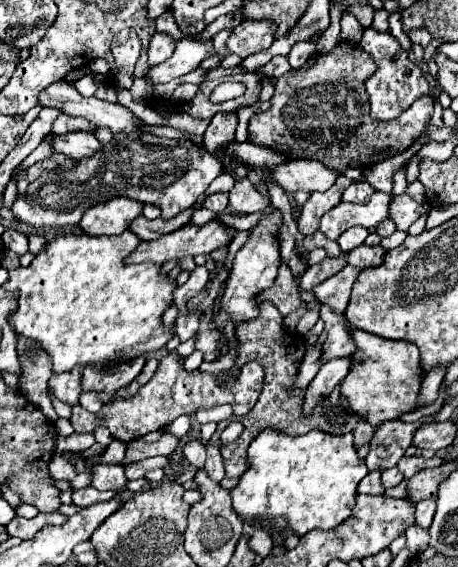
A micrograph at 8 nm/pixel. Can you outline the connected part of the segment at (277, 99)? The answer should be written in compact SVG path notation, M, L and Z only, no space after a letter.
M338 43L332 51L328 53L318 53L308 59L308 63L302 67L302 89L296 79L296 71L288 71L282 75L276 83L276 93L270 99L272 109L258 113L250 119L248 125L248 139L254 145L264 145L274 149L276 153L286 155L288 159L318 159L326 167L336 169L338 173L344 173L350 167L366 169L368 165L382 161L386 157L398 155L406 151L414 137L418 137L430 123L432 111L434 111L434 99L430 95L424 97L424 101L414 101L412 107L402 113L394 121L376 121L370 117L370 103L368 103L368 93L364 87L364 81L376 71L378 67L374 65L374 59L360 49L358 43Z

